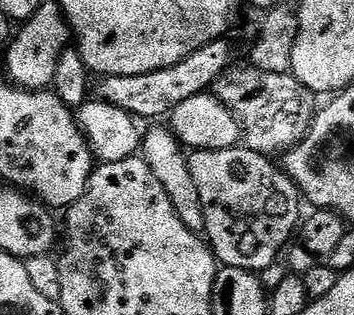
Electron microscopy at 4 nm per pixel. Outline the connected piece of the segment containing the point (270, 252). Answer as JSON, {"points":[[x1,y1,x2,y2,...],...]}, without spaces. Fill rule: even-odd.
{"points":[[246,147,201,149,189,157,204,213,202,232,216,262,229,269,260,271,286,250,301,220,301,194,270,156]]}

